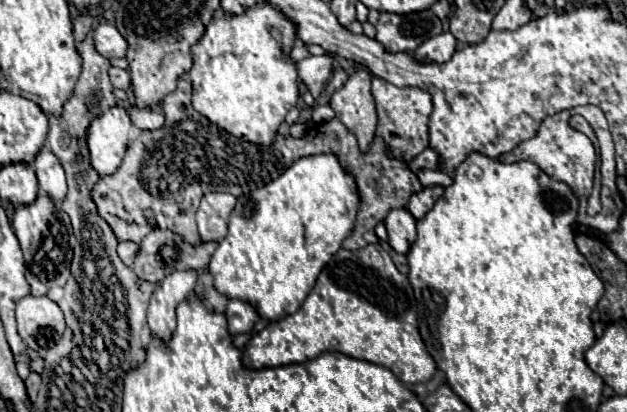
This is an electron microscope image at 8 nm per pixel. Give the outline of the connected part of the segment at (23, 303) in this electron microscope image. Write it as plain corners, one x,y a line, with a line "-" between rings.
46,295
22,297
16,303
16,321
20,337
32,349
46,349
54,345
66,329
62,309

